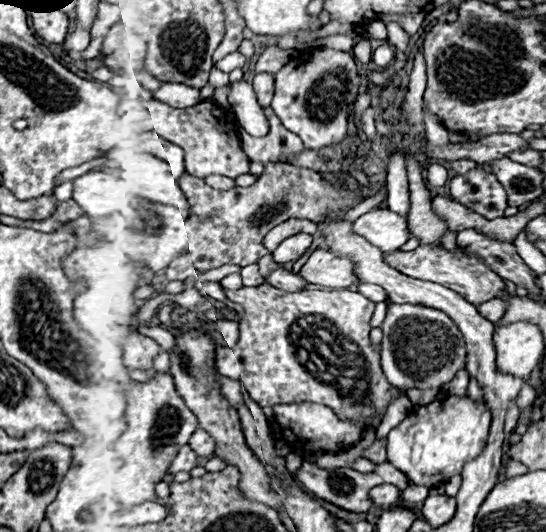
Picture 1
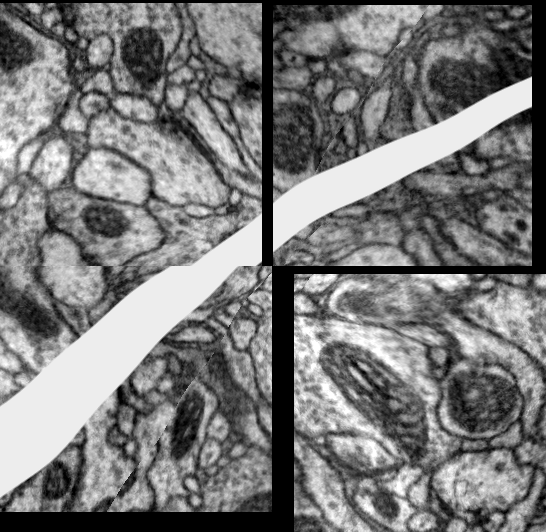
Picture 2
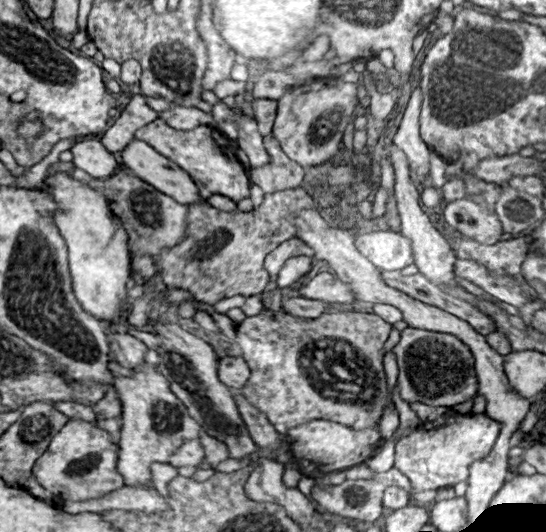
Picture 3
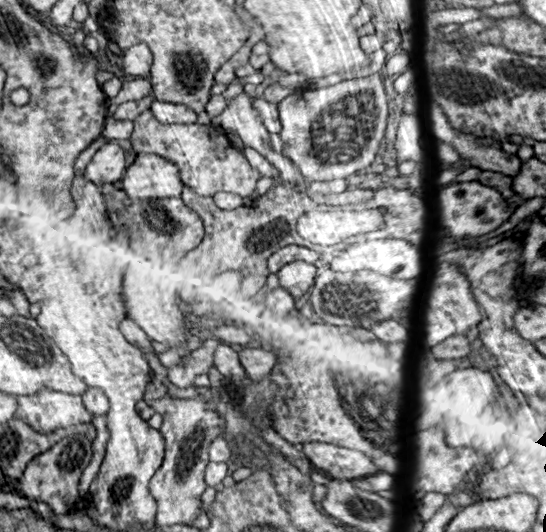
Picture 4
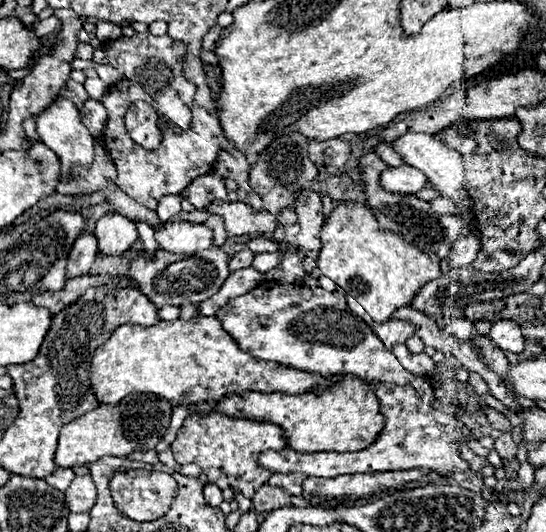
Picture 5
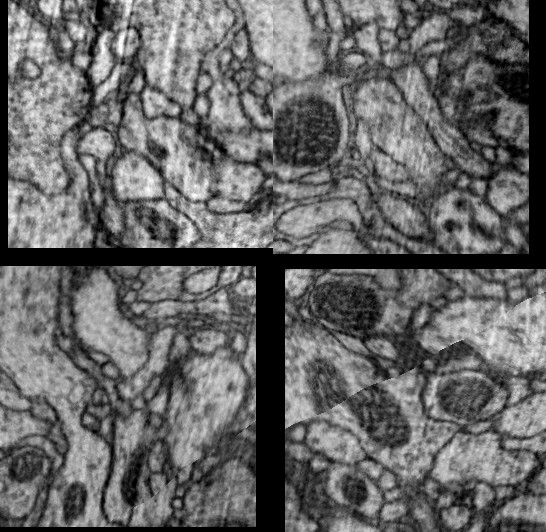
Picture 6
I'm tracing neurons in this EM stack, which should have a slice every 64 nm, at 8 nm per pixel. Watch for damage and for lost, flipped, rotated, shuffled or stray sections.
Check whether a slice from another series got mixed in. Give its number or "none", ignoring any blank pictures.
5

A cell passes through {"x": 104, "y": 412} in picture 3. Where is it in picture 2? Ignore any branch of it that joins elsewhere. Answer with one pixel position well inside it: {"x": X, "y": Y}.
{"x": 126, "y": 419}

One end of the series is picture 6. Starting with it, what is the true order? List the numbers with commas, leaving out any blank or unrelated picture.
6, 4, 2, 1, 3

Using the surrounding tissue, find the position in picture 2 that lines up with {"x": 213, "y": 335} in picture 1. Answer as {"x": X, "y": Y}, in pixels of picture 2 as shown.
{"x": 207, "y": 341}

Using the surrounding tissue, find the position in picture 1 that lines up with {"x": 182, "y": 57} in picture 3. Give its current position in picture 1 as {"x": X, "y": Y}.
{"x": 193, "y": 33}

